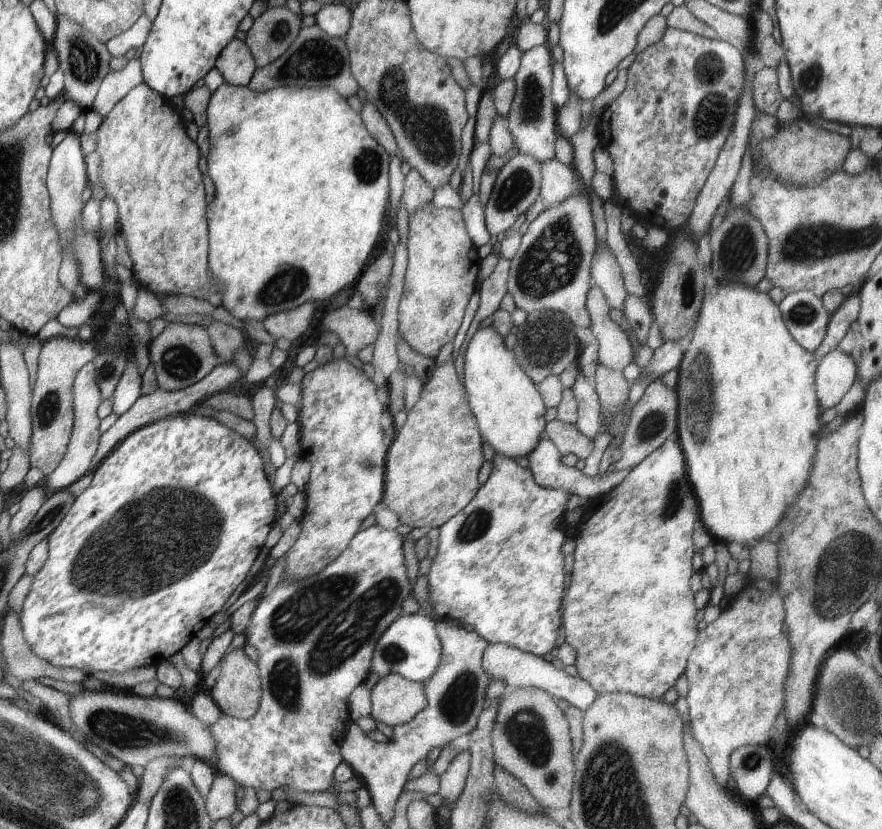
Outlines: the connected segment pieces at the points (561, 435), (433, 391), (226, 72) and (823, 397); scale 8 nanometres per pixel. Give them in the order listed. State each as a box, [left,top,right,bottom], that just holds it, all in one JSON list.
[[546,419,594,460],[384,355,484,528],[216,38,257,87],[816,348,856,408]]

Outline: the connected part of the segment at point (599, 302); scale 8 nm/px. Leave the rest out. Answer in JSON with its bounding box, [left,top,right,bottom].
[586,285,634,371]

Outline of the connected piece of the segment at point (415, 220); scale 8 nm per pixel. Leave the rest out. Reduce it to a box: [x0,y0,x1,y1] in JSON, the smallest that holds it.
[399,202,478,359]

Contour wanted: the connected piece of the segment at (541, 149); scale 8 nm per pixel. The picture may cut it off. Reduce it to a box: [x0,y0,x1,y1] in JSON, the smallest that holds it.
[506,45,559,162]

